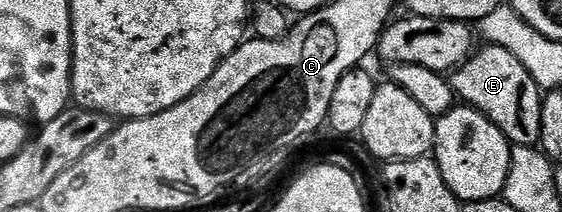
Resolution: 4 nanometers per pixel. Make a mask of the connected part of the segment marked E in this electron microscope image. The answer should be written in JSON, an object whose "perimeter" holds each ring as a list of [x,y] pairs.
{"perimeter":[[[483,45],[449,75],[449,80],[455,99],[488,116],[488,120],[492,120],[492,124],[496,124],[496,128],[500,128],[500,132],[504,132],[514,146],[537,147],[541,143],[540,108],[543,91],[536,80],[532,80],[528,68],[524,68],[524,64],[520,64],[520,60],[516,60],[508,48]]]}

